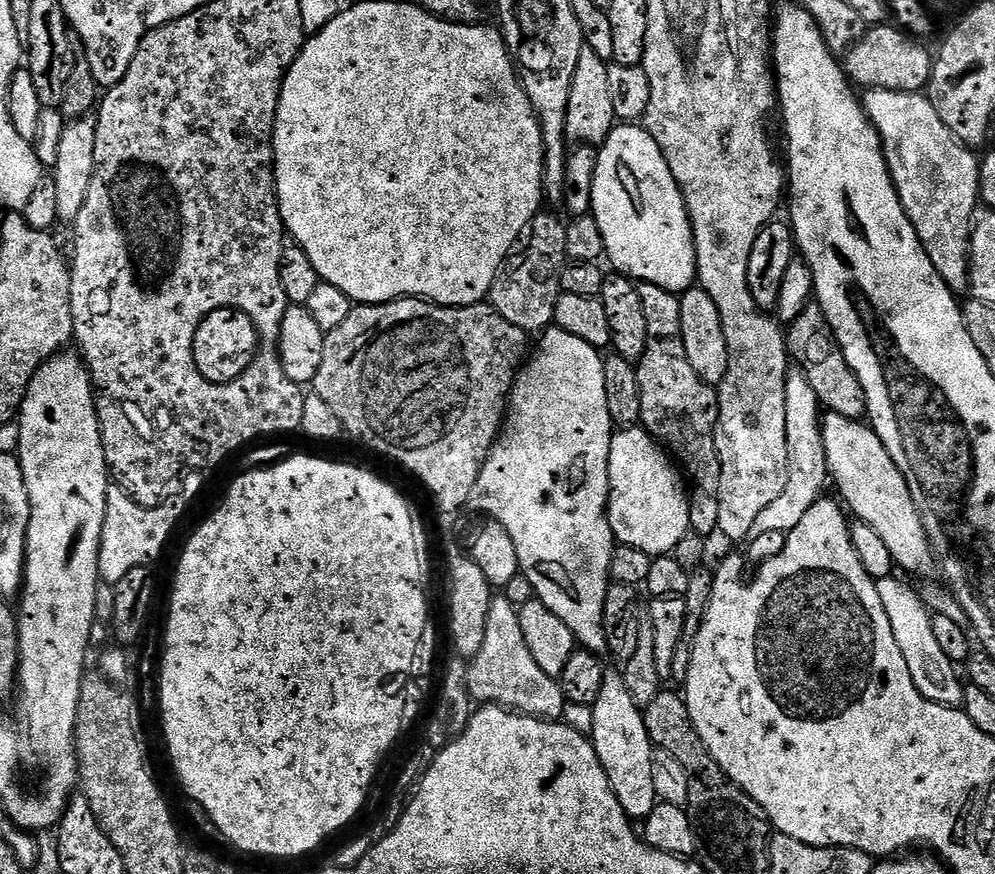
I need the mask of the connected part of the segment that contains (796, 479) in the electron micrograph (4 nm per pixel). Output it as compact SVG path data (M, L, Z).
M799 370L789 371L786 378L786 450L788 451L788 473L782 494L758 514L754 522L754 533L781 532L787 534L802 522L806 510L814 506L825 495L824 487L829 487L830 477L826 462L824 429L822 427L822 405L818 394L806 380L806 374Z

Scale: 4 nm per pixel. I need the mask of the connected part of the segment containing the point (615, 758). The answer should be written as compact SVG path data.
M609 671L605 675L602 690L590 707L590 739L602 762L602 770L606 770L606 778L629 820L643 822L658 802L652 769L654 745L646 730L643 711L634 702L634 698L630 698L630 690L619 671Z

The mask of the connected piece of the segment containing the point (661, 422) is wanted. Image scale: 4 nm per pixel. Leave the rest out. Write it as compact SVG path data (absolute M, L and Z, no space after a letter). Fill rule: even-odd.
M643 282L637 283L636 289L638 298L642 298L648 335L646 350L636 364L642 402L640 424L660 441L686 473L690 481L690 529L708 538L711 532L715 533L718 529L718 490L722 466L718 462L716 449L716 423L720 397L713 385L694 374L694 366L690 366L690 358L686 358L686 342L682 342L680 296L670 290L662 290L662 286Z

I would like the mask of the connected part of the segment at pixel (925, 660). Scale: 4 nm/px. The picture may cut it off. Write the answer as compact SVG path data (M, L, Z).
M895 575L876 581L878 598L882 598L882 606L886 606L886 614L890 617L890 626L894 630L894 638L902 650L902 658L906 658L906 666L910 666L910 678L914 678L914 686L930 702L941 704L947 708L963 709L964 684L956 677L957 665L946 658L946 653L934 634L932 625L933 613L928 612L924 600L908 584L896 580Z

